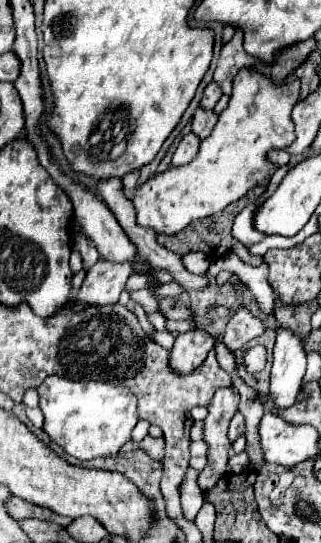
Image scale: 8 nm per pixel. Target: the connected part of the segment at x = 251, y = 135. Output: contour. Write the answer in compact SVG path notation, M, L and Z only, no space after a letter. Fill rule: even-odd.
M244 67L242 71L238 71L238 75L234 77L234 89L230 95L230 103L220 113L220 119L218 119L214 131L202 141L200 151L194 157L194 161L190 161L184 167L170 167L168 171L150 177L146 183L142 183L134 189L132 203L138 213L138 225L152 227L156 233L172 235L172 233L178 233L180 229L184 229L188 223L210 217L210 215L222 211L228 203L238 201L248 189L258 185L260 175L264 171L270 173L272 169L276 169L276 165L272 165L266 159L266 153L270 149L284 149L286 145L290 145L290 141L294 141L294 121L290 115L292 115L292 109L298 103L298 99L300 99L300 81L298 79L290 81L290 83L284 81L282 85L278 85L270 77L260 73L258 69Z

